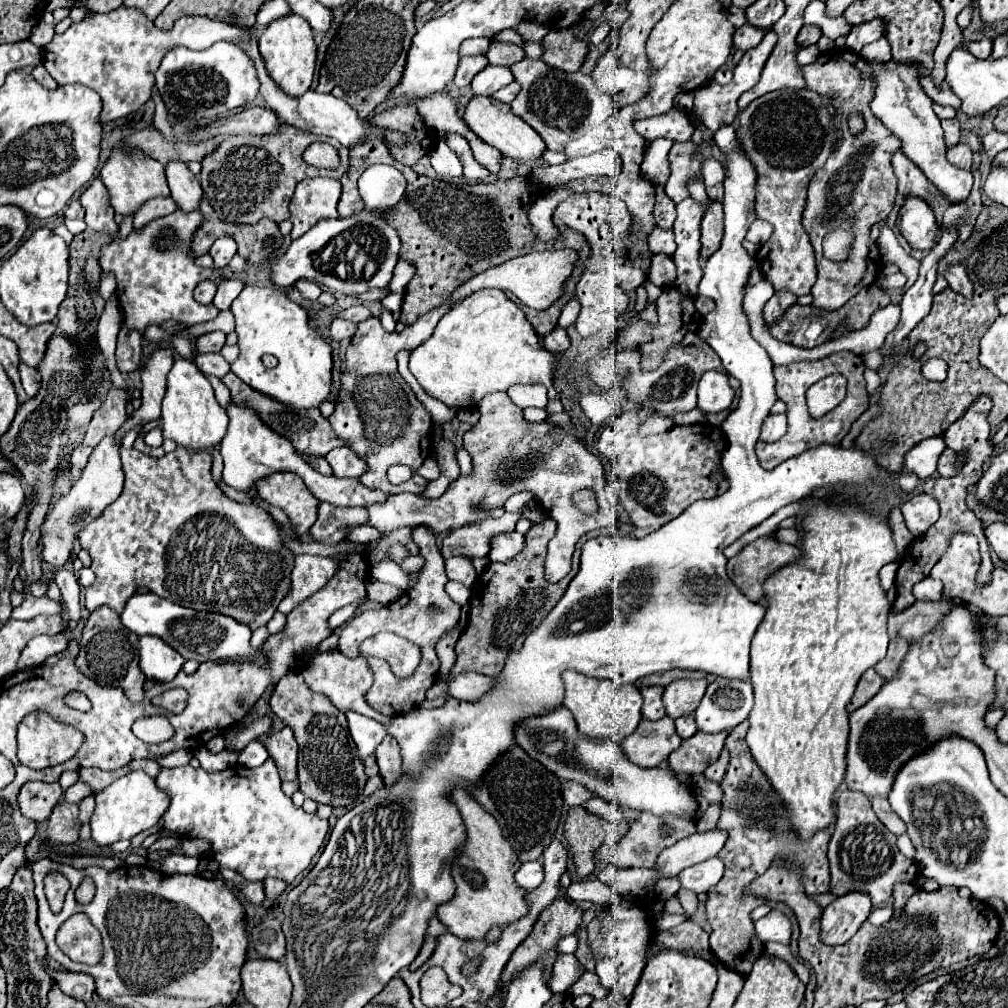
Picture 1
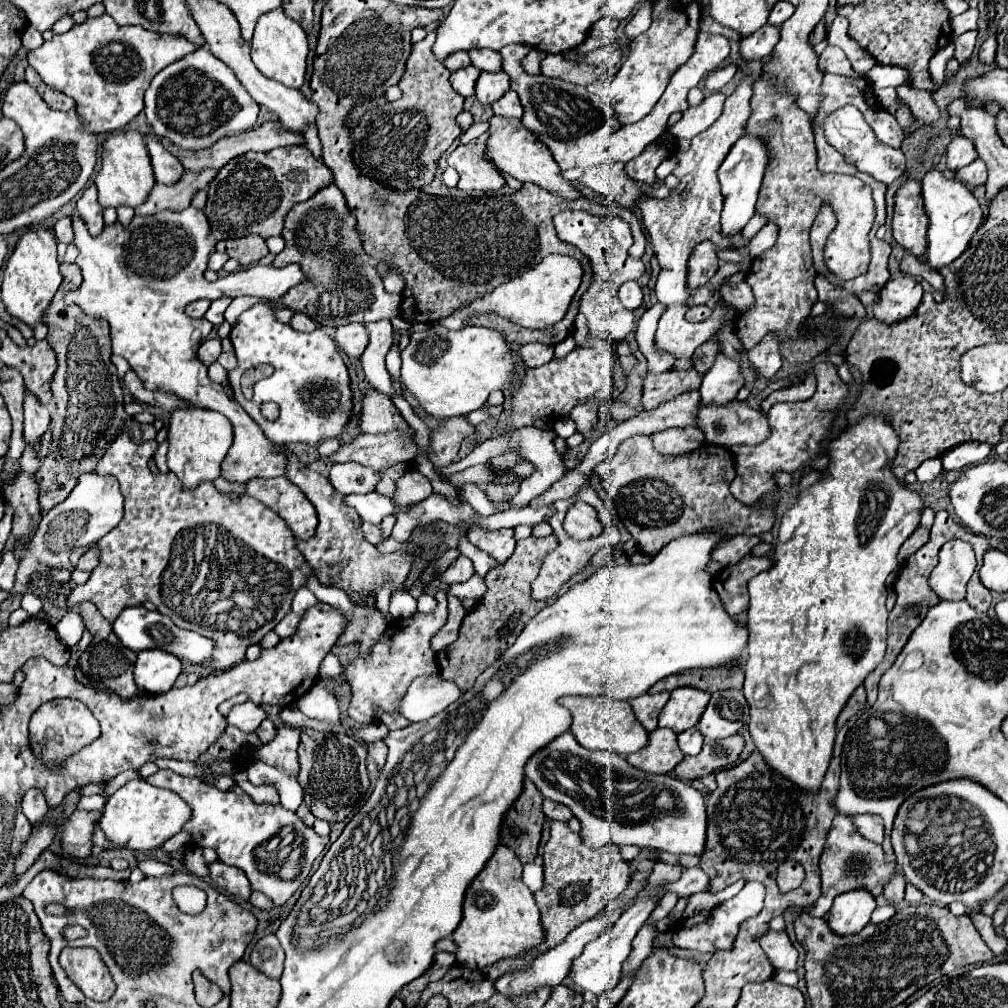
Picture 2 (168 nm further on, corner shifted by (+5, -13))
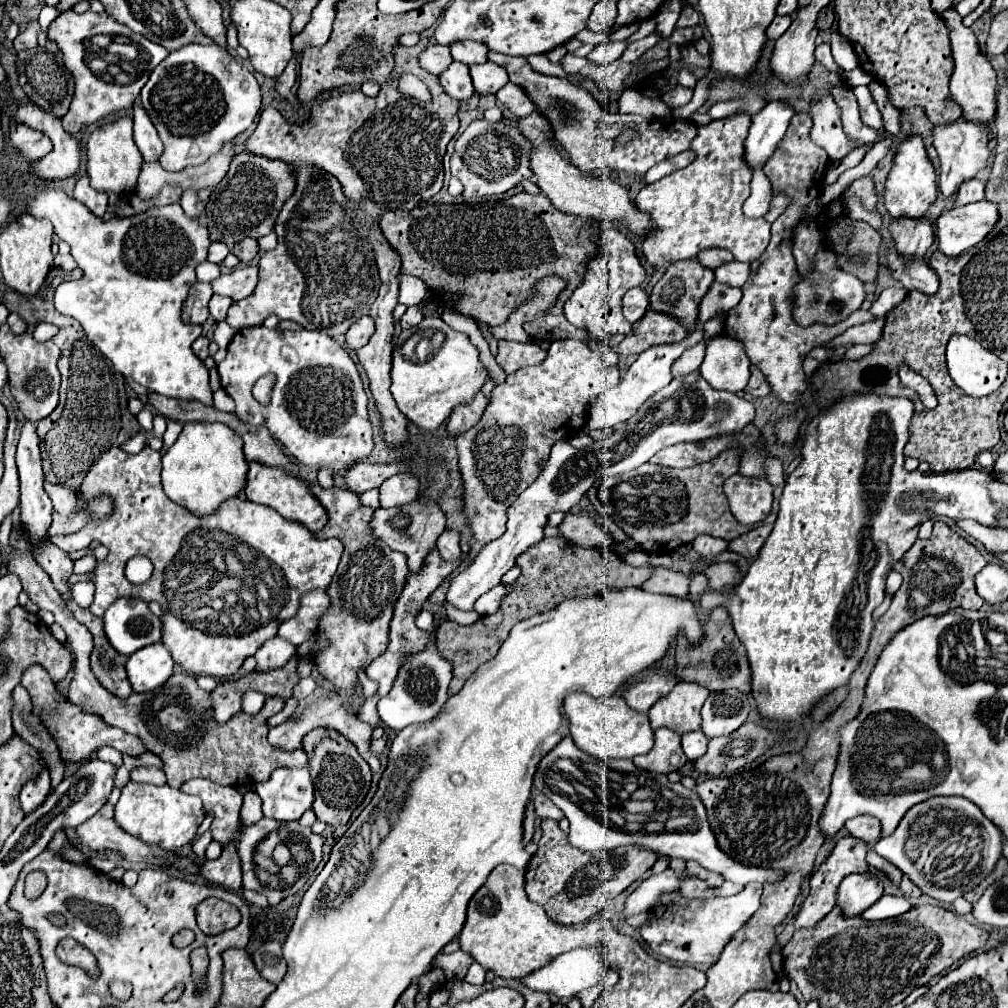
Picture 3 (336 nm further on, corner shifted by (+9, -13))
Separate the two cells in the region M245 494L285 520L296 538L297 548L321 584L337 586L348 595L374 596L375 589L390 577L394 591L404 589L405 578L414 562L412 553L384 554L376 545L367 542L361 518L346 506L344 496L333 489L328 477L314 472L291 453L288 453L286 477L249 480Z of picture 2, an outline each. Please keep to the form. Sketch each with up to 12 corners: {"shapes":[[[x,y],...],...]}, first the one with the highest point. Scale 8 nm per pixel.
{"shapes":[[[288,453],[286,478],[317,511],[296,545],[321,584],[404,589],[412,553],[384,554],[328,477]],[[288,478],[249,480],[245,494],[283,518],[297,542],[317,511]]]}

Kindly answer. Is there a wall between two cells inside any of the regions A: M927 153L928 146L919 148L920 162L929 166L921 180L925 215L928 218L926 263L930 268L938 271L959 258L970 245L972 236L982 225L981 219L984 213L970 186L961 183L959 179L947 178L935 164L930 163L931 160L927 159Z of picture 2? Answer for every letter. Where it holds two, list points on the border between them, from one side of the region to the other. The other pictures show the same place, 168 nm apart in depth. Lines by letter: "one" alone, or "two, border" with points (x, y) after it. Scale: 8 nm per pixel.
A: one

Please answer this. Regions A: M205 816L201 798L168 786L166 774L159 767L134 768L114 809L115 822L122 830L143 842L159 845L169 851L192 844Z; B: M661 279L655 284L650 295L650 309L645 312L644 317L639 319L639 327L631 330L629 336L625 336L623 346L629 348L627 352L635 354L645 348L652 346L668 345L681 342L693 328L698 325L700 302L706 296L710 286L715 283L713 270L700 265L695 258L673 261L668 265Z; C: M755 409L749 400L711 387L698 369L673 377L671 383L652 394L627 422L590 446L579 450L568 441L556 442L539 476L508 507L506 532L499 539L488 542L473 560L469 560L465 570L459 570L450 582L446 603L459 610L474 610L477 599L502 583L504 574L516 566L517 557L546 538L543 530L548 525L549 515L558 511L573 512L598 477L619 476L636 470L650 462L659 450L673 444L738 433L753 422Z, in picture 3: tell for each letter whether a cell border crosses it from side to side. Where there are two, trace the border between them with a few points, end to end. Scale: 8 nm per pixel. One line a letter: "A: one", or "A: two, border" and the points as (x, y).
A: two, border (130, 781), (141, 781), (155, 785), (166, 783)
B: two, border (650, 309), (678, 319), (687, 331)
C: one

